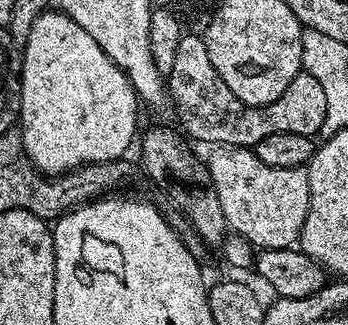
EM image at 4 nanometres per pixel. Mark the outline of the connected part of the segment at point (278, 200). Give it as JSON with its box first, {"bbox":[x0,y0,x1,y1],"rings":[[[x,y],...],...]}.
{"bbox":[208,146,308,251],"rings":[[[215,146],[208,158],[210,180],[216,189],[216,197],[220,197],[220,209],[224,209],[226,226],[235,235],[242,235],[250,246],[263,251],[272,249],[293,248],[299,242],[304,229],[304,217],[308,217],[308,173],[306,167],[292,169],[276,169],[272,165],[264,165],[260,157],[249,147]]]}

